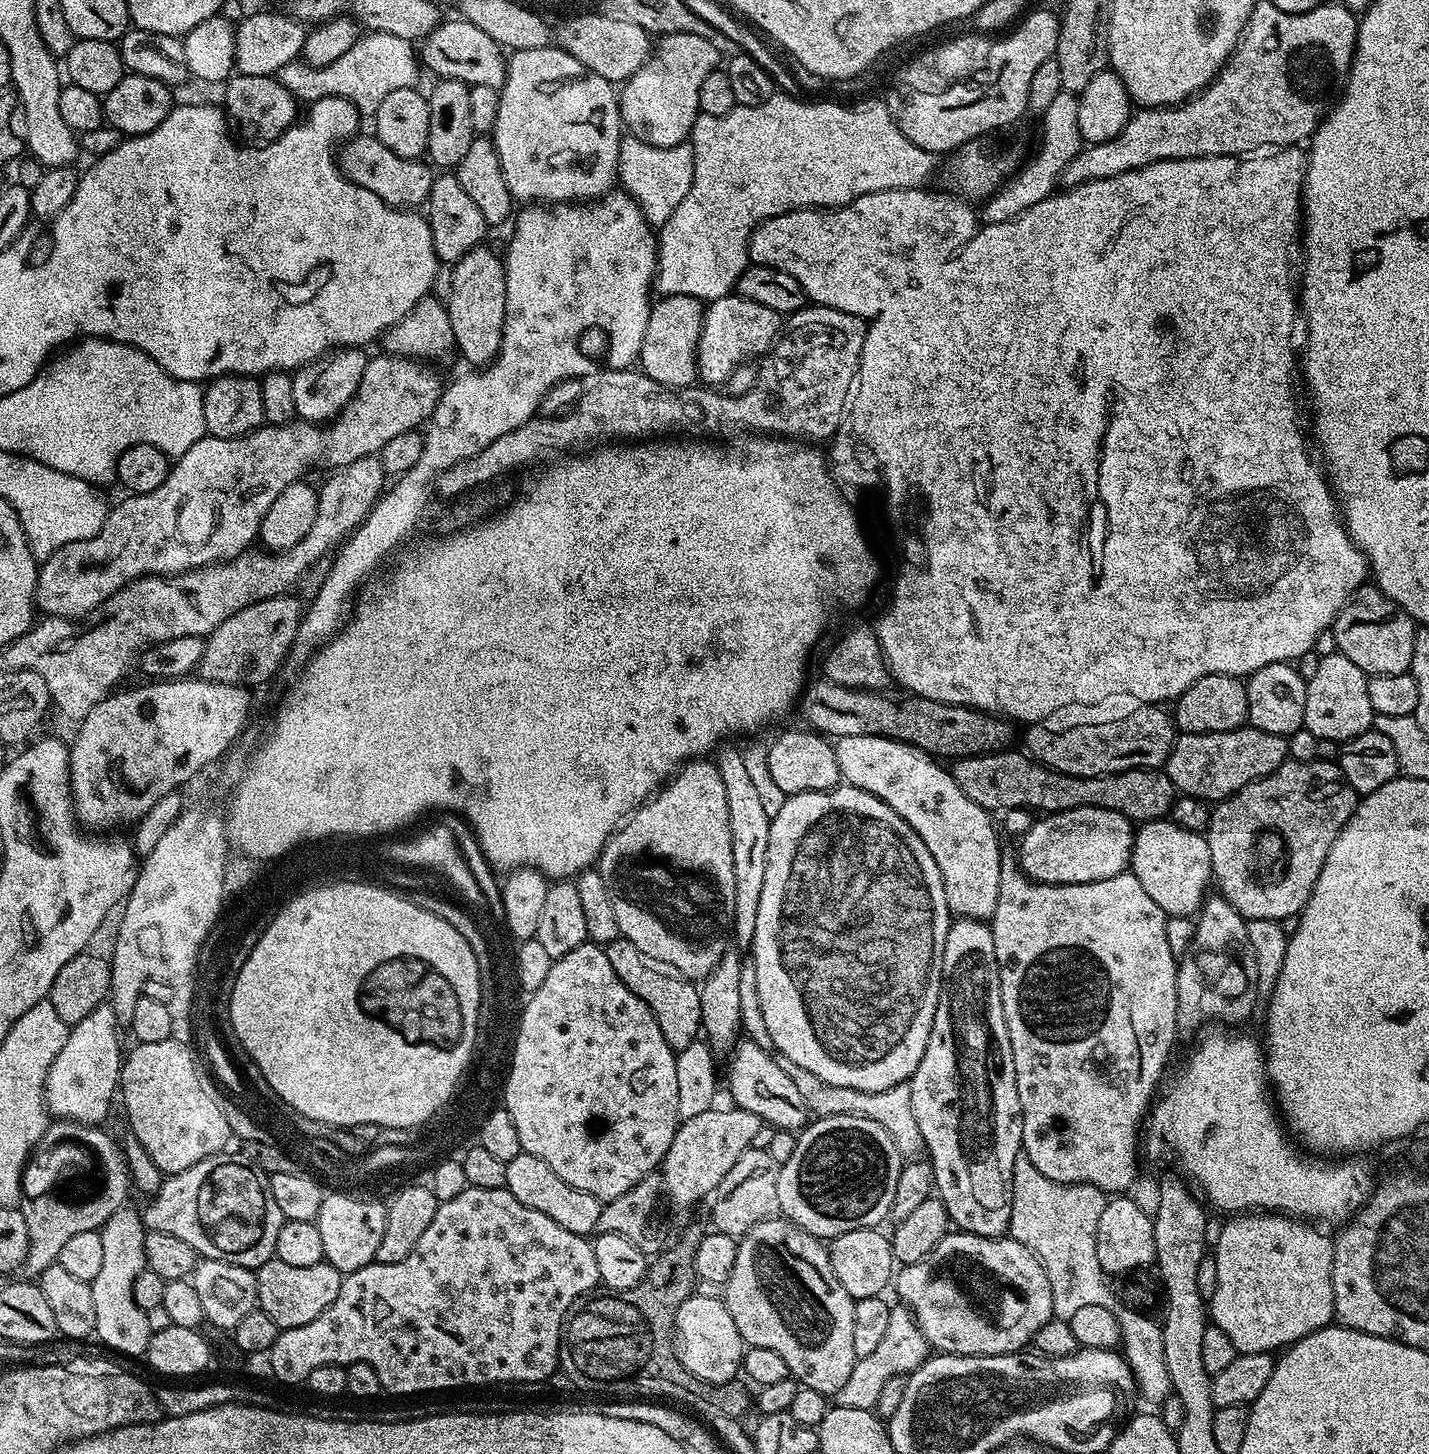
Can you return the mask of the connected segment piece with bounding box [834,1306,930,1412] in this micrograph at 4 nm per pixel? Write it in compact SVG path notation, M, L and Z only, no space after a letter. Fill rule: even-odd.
M893 1306L890 1310L890 1322L886 1326L886 1335L882 1337L881 1344L872 1353L857 1359L854 1370L850 1370L850 1379L842 1385L842 1390L836 1392L835 1403L839 1407L850 1410L873 1411L882 1386L890 1378L915 1372L928 1359L929 1355L928 1339L922 1334L922 1330L917 1326L911 1312L903 1306Z

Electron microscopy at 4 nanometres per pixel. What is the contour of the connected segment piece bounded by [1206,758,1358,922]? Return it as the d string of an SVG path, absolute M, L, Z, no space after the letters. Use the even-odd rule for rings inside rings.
M1289 758L1283 764L1278 766L1278 770L1274 770L1268 776L1258 778L1254 782L1250 782L1246 786L1242 786L1242 790L1235 792L1233 796L1227 796L1226 799L1219 801L1212 808L1212 817L1208 823L1207 838L1210 846L1210 866L1212 867L1212 878L1217 888L1219 895L1226 898L1226 902L1230 902L1230 906L1234 906L1234 910L1238 910L1238 914L1242 914L1244 919L1249 920L1274 920L1277 922L1284 922L1287 916L1291 918L1299 917L1300 911L1306 906L1306 902L1310 898L1310 894L1314 890L1314 882L1318 882L1318 874L1322 874L1322 862L1326 862L1326 854L1330 854L1330 846L1334 846L1334 838L1338 838L1338 834L1342 830L1342 826L1346 826L1346 822L1354 814L1358 797L1356 791L1351 788L1346 782L1346 778L1342 774L1339 763L1331 760L1318 760L1309 758L1309 760L1295 760ZM1265 832L1276 832L1283 836L1286 845L1286 861L1288 860L1288 900L1264 900L1264 888L1260 884L1256 884L1256 880L1252 877L1252 856L1254 860L1254 853L1258 848L1258 841L1261 835Z

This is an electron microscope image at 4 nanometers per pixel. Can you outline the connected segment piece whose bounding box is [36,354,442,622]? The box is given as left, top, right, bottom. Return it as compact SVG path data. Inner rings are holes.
M373 355L368 361L362 382L354 398L336 415L335 420L321 426L297 419L291 424L261 426L238 438L218 438L205 435L186 454L169 467L166 482L150 494L128 494L124 501L107 513L98 534L88 540L62 546L39 565L36 574L36 607L48 616L62 616L80 622L83 616L99 609L118 590L143 576L171 576L191 568L203 568L233 560L249 551L259 537L262 518L274 503L274 498L294 481L301 479L311 468L339 470L358 462L358 458L377 455L398 434L415 432L427 425L432 411L438 406L442 383L431 363L412 360L408 356Z

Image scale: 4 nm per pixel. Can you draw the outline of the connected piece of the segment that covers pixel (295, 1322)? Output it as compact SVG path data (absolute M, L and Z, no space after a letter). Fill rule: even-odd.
M273 1258L266 1261L261 1268L255 1269L255 1273L259 1311L265 1312L280 1330L314 1322L314 1318L318 1318L322 1310L329 1308L334 1298L338 1298L338 1290L344 1281L342 1273L327 1262L314 1266L289 1266L286 1262Z

